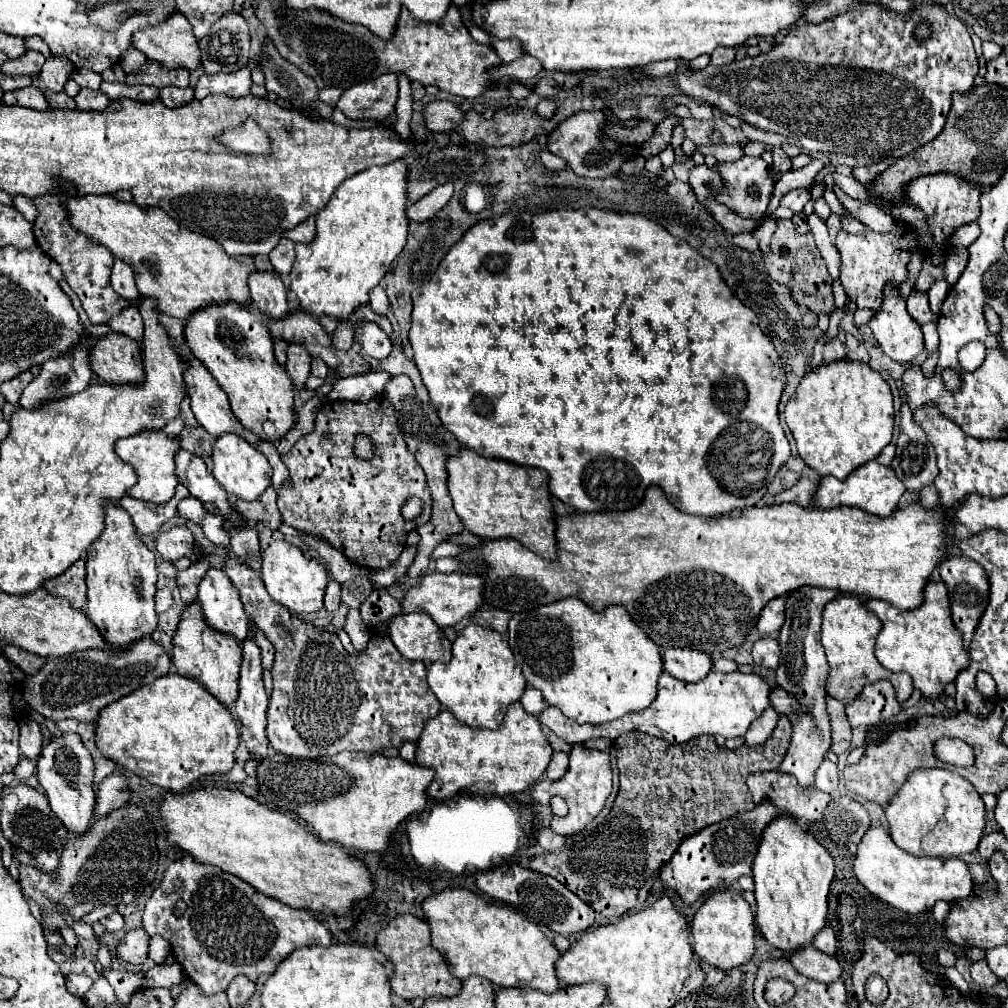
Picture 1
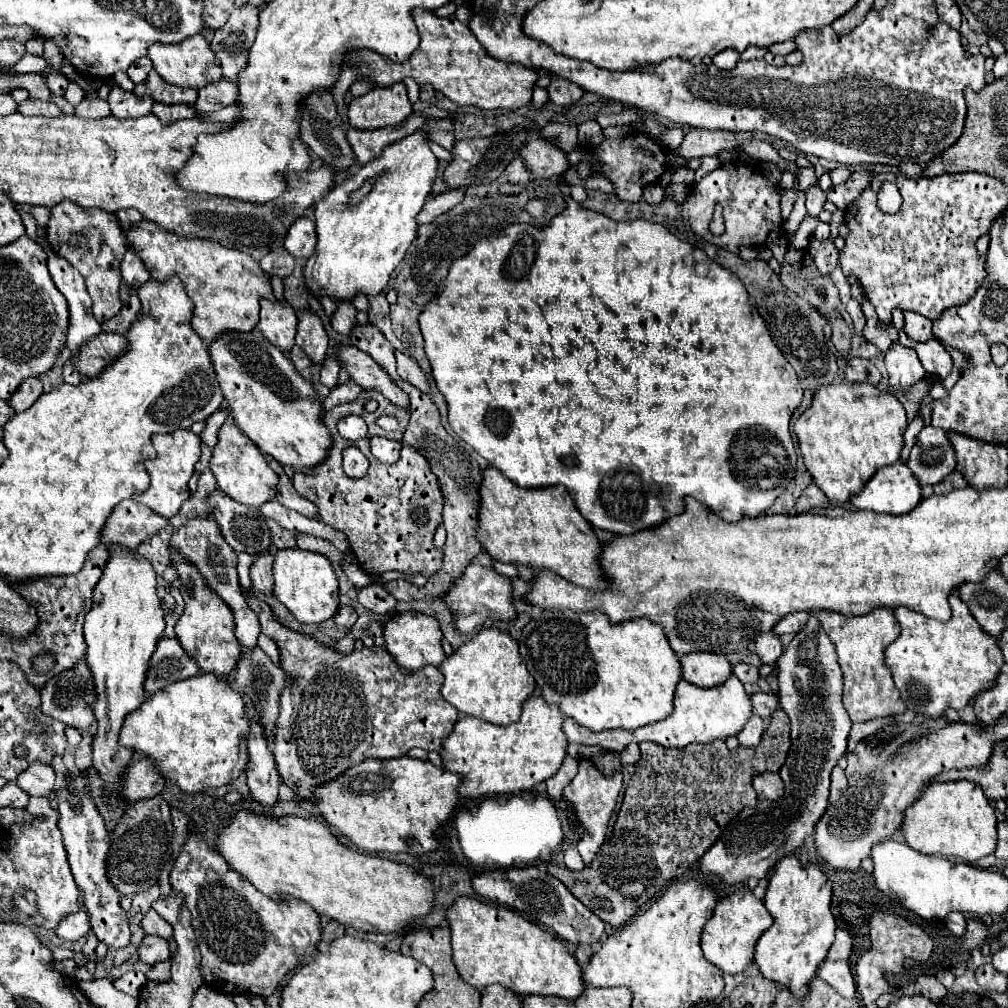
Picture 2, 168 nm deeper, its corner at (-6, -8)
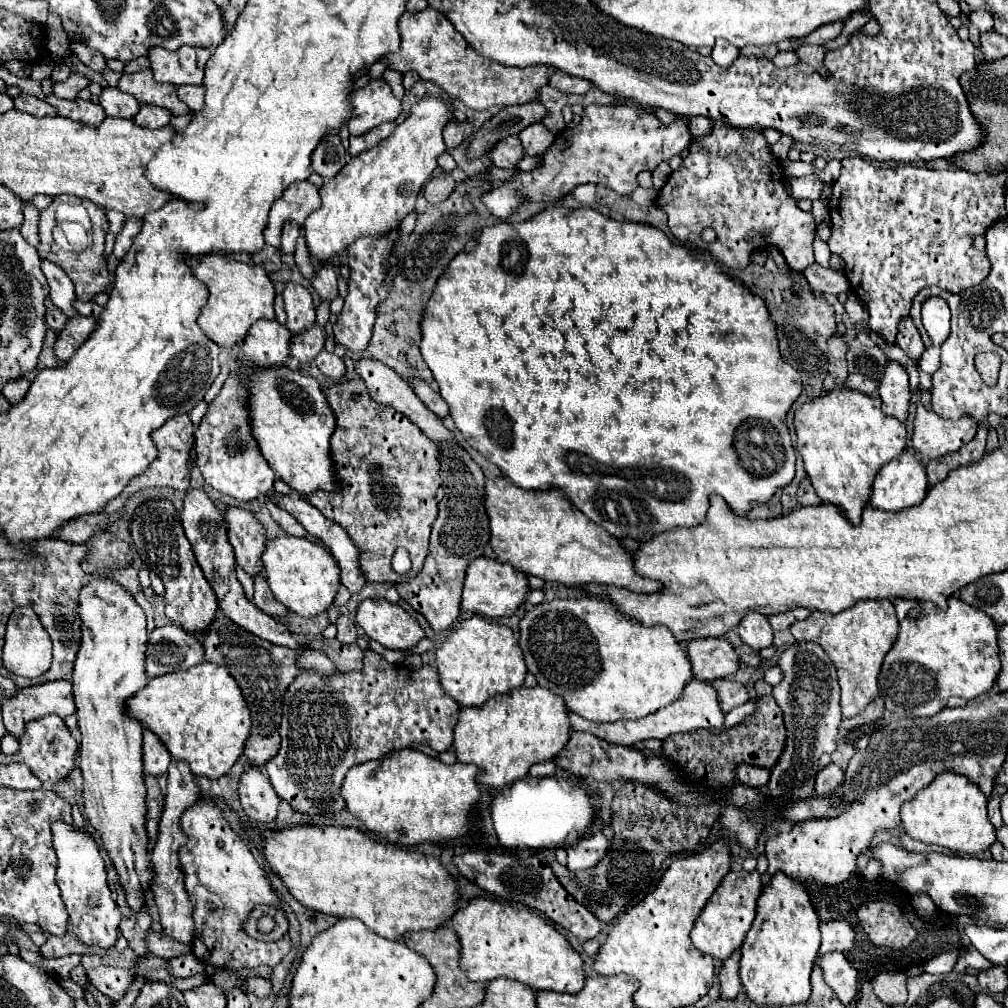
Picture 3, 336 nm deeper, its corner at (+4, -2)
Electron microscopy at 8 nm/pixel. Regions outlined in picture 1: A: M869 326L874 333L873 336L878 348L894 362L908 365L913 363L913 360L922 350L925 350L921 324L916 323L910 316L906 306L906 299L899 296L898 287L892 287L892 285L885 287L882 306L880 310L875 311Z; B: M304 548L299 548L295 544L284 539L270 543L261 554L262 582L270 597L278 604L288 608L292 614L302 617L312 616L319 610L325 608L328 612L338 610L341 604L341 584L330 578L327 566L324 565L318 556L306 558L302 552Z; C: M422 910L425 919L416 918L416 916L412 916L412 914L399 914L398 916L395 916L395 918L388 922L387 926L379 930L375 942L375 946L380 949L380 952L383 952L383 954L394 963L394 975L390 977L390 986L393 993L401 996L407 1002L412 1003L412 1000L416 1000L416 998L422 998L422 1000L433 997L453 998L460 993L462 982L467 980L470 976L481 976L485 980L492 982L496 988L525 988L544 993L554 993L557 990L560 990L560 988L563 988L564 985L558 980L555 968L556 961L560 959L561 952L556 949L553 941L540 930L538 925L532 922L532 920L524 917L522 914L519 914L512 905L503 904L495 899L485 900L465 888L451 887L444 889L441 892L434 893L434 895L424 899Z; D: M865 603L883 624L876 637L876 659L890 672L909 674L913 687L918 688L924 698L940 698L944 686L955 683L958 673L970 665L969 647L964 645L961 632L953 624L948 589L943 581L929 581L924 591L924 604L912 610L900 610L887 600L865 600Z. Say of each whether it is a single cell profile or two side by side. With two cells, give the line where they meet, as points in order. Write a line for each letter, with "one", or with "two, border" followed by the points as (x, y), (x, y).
A: one
B: two, border (330, 578), (324, 591), (324, 607)
C: two, border (425, 919), (430, 929), (431, 944), (443, 955), (450, 971), (462, 981)
D: one

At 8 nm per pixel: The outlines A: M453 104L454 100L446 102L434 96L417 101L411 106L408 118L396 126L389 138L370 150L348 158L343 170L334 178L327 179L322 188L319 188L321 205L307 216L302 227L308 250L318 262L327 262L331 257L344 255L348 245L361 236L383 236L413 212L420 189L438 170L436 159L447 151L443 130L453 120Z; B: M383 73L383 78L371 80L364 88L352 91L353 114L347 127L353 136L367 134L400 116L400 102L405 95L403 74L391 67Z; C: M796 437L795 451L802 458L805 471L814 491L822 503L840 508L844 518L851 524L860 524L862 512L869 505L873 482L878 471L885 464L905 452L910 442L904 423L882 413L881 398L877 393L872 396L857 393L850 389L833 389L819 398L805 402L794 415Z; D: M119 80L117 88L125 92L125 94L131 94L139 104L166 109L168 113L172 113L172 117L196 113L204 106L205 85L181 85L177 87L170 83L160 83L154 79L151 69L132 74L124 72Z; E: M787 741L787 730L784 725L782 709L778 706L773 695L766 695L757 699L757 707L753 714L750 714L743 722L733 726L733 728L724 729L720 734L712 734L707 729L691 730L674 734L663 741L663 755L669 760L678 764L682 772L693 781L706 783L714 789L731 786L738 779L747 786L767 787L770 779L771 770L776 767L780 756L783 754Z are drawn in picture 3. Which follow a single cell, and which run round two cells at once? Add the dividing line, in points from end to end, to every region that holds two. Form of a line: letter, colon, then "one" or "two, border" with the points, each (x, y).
A: one
B: two, border (383, 78), (391, 90), (400, 101)
C: one
D: two, border (177, 87), (175, 89), (176, 96), (191, 112)
E: two, border (770, 771), (760, 765), (740, 762), (735, 767), (736, 779)

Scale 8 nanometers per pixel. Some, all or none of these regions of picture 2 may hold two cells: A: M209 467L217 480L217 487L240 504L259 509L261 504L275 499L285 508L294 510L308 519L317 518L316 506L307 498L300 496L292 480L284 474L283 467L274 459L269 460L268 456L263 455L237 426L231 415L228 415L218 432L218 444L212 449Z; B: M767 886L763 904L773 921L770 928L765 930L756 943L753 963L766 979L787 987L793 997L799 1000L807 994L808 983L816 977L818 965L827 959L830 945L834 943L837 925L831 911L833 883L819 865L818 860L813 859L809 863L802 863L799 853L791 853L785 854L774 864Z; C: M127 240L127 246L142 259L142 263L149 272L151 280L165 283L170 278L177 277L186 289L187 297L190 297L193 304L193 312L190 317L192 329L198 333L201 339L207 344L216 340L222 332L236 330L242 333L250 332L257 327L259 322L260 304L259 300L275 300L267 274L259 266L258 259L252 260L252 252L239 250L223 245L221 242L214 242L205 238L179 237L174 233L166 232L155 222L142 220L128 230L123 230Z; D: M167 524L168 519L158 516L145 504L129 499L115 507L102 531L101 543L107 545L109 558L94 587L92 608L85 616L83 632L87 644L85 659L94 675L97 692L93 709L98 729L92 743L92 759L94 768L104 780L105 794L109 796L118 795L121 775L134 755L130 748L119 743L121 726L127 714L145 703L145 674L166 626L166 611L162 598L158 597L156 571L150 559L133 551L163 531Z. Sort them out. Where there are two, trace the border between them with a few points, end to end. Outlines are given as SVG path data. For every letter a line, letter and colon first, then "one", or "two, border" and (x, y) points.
A: two, border (270, 460), (271, 469), (278, 477), (275, 498)
B: one
C: one
D: two, border (108, 547), (117, 544), (133, 550)

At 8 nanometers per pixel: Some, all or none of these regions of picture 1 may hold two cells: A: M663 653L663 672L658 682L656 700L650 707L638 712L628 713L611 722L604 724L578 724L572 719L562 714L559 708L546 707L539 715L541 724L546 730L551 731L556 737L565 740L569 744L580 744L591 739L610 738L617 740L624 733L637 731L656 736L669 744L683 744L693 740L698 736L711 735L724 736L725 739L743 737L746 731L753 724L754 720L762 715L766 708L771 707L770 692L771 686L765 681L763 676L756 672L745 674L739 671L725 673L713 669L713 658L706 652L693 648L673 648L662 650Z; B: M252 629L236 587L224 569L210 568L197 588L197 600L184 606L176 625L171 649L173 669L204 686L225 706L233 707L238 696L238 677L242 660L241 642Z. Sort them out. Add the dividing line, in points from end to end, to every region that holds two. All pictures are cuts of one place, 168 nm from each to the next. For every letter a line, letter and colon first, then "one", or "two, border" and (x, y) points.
A: two, border (713, 669), (694, 682), (685, 682), (663, 671)
B: two, border (197, 598), (204, 620), (213, 629), (230, 634), (240, 643)

